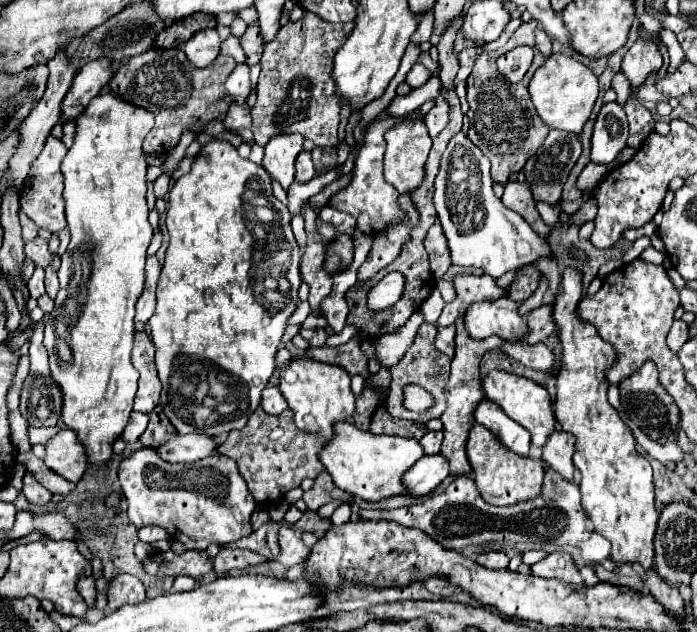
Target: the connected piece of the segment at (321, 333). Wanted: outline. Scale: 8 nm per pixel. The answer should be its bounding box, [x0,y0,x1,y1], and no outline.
[301,330,327,348]

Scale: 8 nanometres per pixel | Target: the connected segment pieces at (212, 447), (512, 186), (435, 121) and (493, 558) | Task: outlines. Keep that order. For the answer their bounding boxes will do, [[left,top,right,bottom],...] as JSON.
[[159,434,217,464],[503,182,551,238],[425,86,449,138],[477,552,509,570]]

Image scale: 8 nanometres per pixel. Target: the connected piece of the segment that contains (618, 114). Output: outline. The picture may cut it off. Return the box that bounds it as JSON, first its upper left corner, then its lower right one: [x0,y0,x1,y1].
[591,102,627,164]

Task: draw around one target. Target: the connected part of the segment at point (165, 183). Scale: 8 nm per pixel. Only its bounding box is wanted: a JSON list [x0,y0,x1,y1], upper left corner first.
[153,172,171,198]

